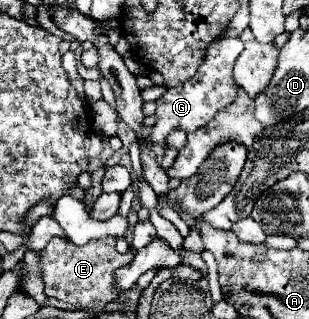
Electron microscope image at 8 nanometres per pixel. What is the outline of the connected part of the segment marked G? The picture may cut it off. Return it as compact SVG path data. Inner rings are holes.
M219 37L217 41L213 41L207 51L205 51L205 57L203 57L203 63L197 67L197 73L185 81L183 85L177 85L177 87L169 87L157 101L157 111L155 111L155 125L151 129L151 137L149 137L149 143L153 147L163 147L165 145L165 139L171 131L175 129L181 129L185 133L193 133L195 129L207 125L215 113L219 113L221 109L225 109L227 105L231 105L237 95L239 95L239 85L235 83L231 71L233 71L233 63L235 59L239 57L243 45L241 41L235 39L229 39L229 37Z

